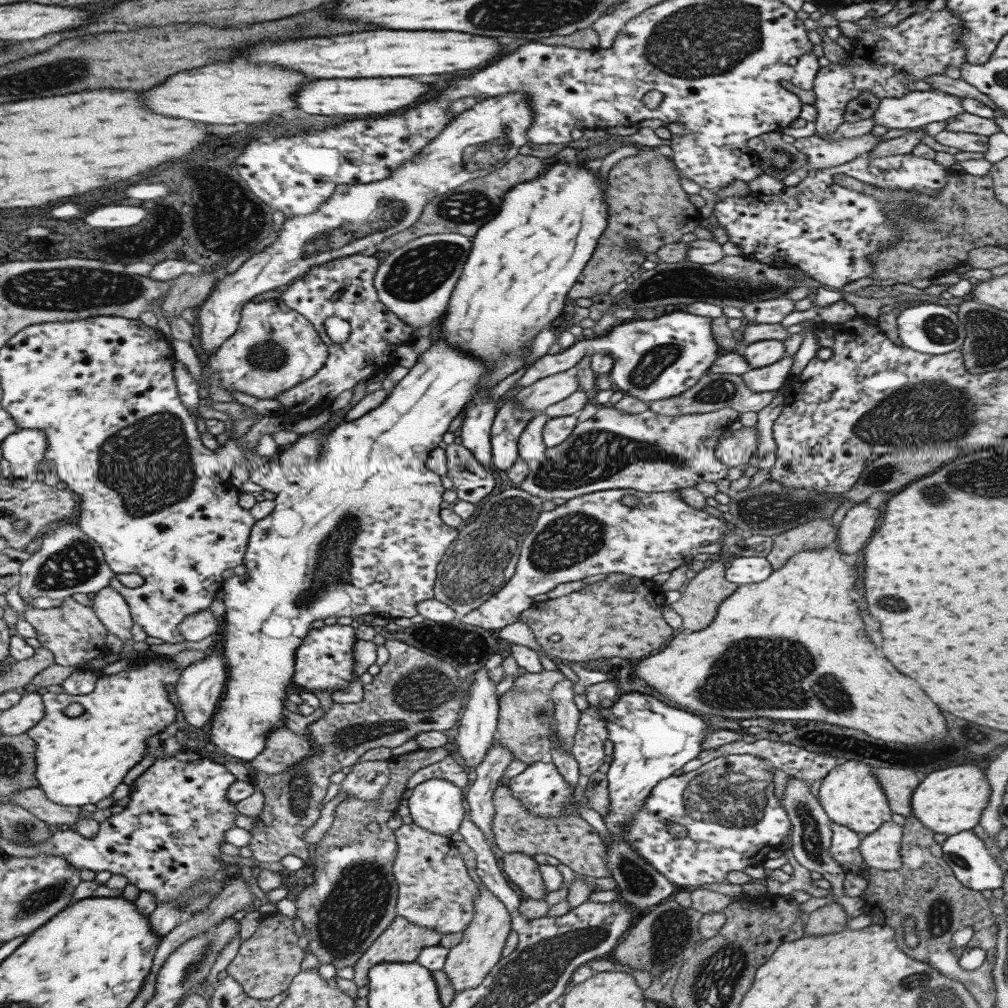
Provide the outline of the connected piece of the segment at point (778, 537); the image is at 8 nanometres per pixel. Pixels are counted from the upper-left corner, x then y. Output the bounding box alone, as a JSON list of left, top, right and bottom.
[764,517,836,570]

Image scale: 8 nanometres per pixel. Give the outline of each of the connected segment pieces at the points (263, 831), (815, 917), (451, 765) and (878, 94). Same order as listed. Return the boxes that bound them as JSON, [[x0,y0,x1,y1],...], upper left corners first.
[[246,639,466,862],[803,902,848,935],[407,752,471,792],[811,8,966,135]]

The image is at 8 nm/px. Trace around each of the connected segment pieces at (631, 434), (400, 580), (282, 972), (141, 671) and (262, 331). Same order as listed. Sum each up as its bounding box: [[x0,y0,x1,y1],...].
[[519,407,738,500],[206,337,525,762],[224,914,304,1000],[26,656,181,807],[203,298,328,400]]

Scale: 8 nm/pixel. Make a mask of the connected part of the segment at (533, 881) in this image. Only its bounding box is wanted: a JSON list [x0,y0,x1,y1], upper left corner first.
[501,852,546,901]

